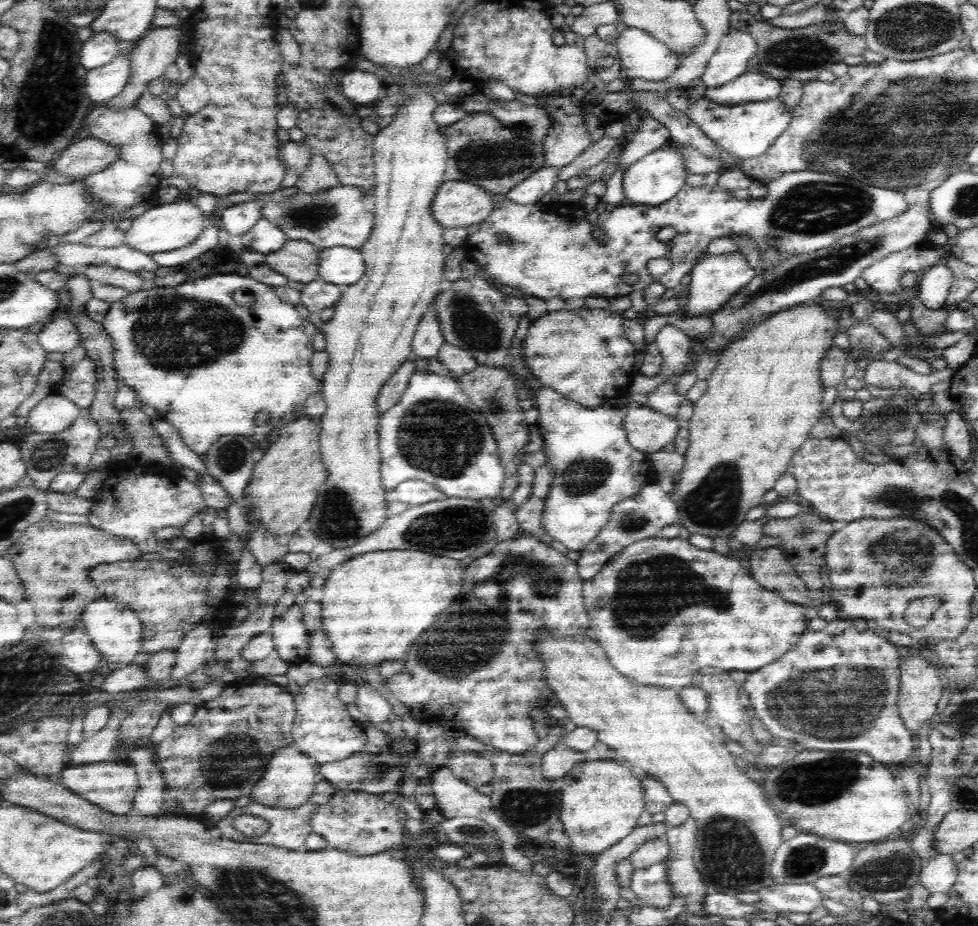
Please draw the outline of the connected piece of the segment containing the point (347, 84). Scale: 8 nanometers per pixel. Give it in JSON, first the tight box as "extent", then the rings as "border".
{"extent":[341,69,385,106],"border":[[[349,69],[341,78],[342,91],[358,106],[374,104],[381,96],[385,84],[372,72],[361,69]]]}

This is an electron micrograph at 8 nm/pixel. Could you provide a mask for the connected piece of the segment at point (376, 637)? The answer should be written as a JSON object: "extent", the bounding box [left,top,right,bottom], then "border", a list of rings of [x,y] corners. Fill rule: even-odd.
{"extent":[322,550,464,666],"border":[[[382,550],[344,562],[330,574],[322,600],[322,628],[334,644],[336,660],[366,666],[376,666],[382,658],[402,660],[408,646],[456,600],[462,580],[464,566],[458,560],[426,552]],[[364,656],[372,660],[356,660]]]}

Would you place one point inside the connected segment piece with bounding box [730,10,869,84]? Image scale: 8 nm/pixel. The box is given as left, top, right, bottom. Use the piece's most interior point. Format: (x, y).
(800, 54)

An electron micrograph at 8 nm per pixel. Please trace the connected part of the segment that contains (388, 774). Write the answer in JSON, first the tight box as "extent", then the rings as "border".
{"extent":[321,752,403,795],"border":[[[358,752],[354,756],[321,766],[322,778],[336,787],[336,790],[353,790],[367,792],[372,795],[384,793],[397,793],[396,788],[400,784],[403,769],[402,762],[396,752],[384,752],[378,754]]]}

